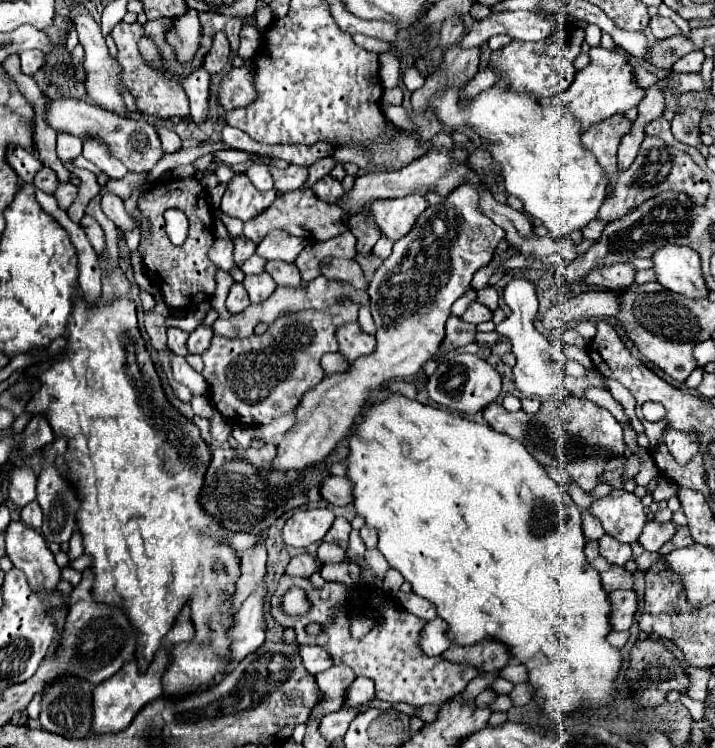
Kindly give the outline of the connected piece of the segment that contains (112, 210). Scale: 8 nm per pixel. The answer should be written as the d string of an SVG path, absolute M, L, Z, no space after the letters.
M106 186L100 188L100 206L102 206L102 212L122 230L130 230L134 228L134 220L126 214L124 210L124 202L120 196L108 192Z

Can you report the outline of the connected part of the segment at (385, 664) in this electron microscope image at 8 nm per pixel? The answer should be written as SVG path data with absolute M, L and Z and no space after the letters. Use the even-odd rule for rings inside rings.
M282 576L278 590L280 596L290 590L290 588L302 588L308 602L310 602L310 610L306 612L306 616L298 616L298 618L290 618L286 614L282 614L282 598L276 598L276 622L280 622L284 628L294 628L296 636L298 636L298 644L308 644L308 646L322 646L326 648L336 664L346 664L350 666L356 676L368 676L374 680L376 684L376 698L378 700L388 700L388 702L406 702L410 706L426 706L426 704L442 704L448 702L450 698L458 696L466 684L478 676L478 670L472 666L460 666L460 664L452 664L446 662L440 656L426 656L422 654L422 650L418 648L418 638L420 638L420 630L426 624L426 620L408 614L406 610L402 610L392 598L380 594L380 592L370 592L372 596L366 598L362 594L362 588L350 588L344 584L336 584L336 582L326 582L322 590L314 590L308 578L292 578L292 576ZM342 600L346 602L344 606ZM354 602L358 604L368 604L370 610L374 610L376 614L380 612L384 624L382 626L374 626L370 630L370 634L364 636L364 640L354 640L350 636L350 614ZM334 608L334 612L332 612ZM330 614L336 614L334 622L330 622ZM310 624L320 624L324 628L324 632L314 638L306 634L306 628Z

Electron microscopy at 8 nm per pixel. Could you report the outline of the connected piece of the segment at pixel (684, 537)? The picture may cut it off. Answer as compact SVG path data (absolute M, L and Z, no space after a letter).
M676 526L676 534L674 534L674 538L660 550L660 554L668 554L668 550L672 552L674 548L684 548L684 546L690 546L690 544L694 544L694 542L692 542L692 538L690 538L688 528L684 528L684 526Z

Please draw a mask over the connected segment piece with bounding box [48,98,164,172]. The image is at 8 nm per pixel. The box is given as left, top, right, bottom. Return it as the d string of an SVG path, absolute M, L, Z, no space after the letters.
M62 98L62 100L52 100L48 104L48 122L50 122L50 126L54 126L56 132L68 132L78 138L98 134L110 146L110 154L114 158L118 158L128 168L128 172L150 172L152 166L164 156L164 152L160 148L160 138L158 138L154 126L144 116L132 116L132 118L116 116L116 114L96 108L84 100Z

